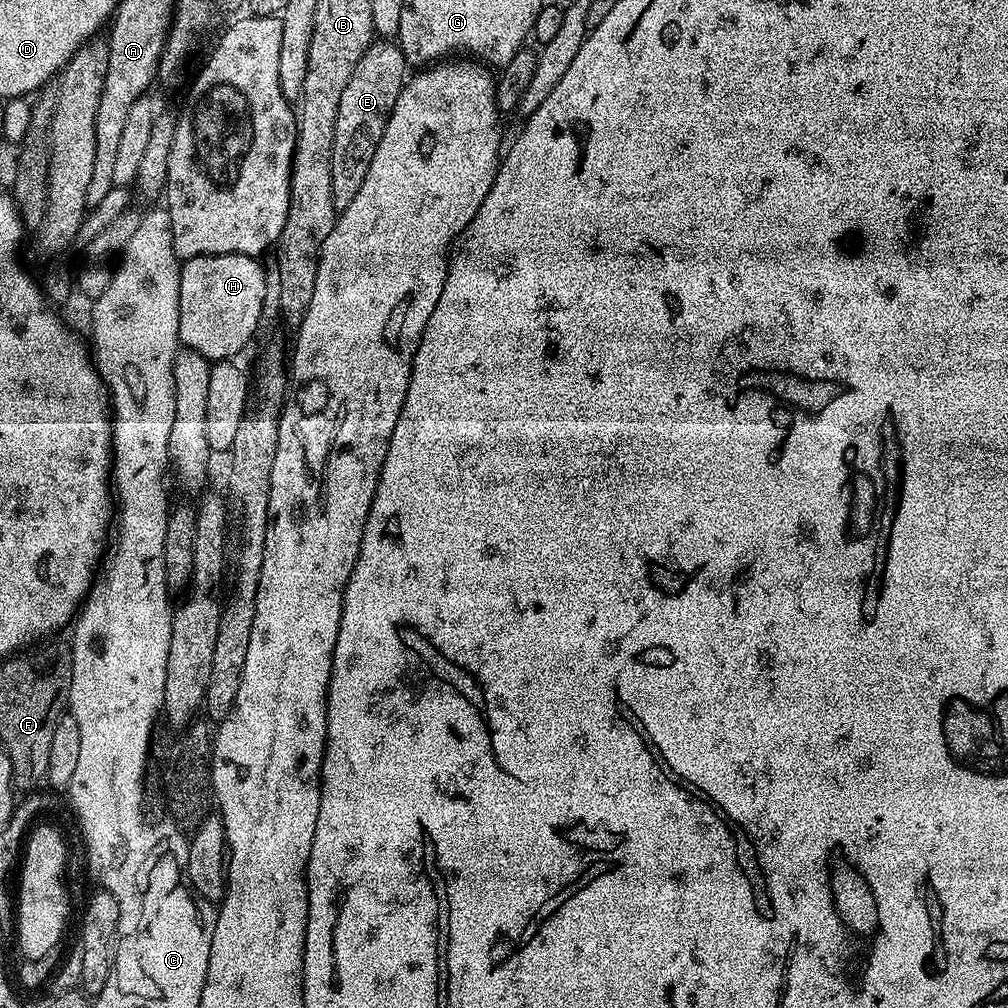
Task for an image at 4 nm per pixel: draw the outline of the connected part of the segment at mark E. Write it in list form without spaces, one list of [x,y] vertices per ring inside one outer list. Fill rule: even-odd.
[[[374,40],[366,53],[358,60],[358,65],[354,66],[354,73],[351,74],[345,90],[342,90],[341,101],[338,104],[338,116],[335,119],[334,154],[331,162],[331,185],[334,192],[336,179],[333,176],[336,174],[336,168],[340,168],[340,184],[352,184],[352,188],[357,188],[357,190],[362,186],[362,179],[365,178],[366,171],[370,168],[370,160],[385,132],[386,122],[393,112],[394,102],[398,100],[398,94],[404,87],[407,76],[407,60],[402,54],[399,43],[392,40]]]

